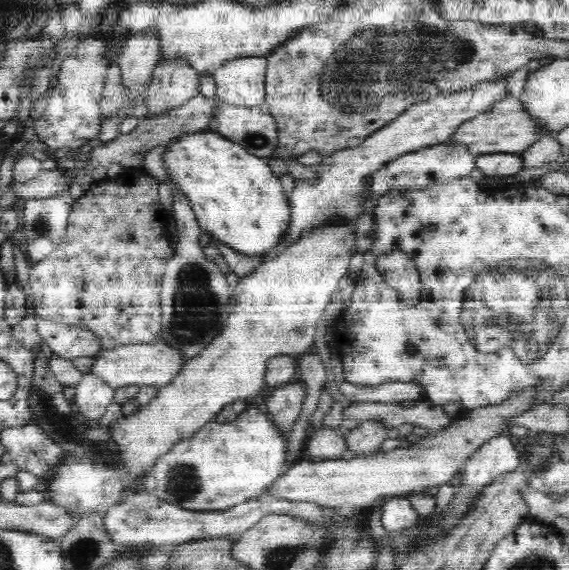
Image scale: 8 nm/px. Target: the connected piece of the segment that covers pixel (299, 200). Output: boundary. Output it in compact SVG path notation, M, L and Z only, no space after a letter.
M504 76L482 81L467 89L434 93L426 100L418 100L410 104L392 122L374 131L362 144L324 158L316 165L322 171L322 178L320 178L322 182L318 186L297 184L289 194L292 203L292 226L283 247L293 243L304 229L321 225L334 217L342 215L342 217L352 217L352 220L357 218L366 200L363 194L363 182L361 182L363 176L406 153L444 142L459 124L492 110L501 101L512 98L508 86L510 80L506 80Z

